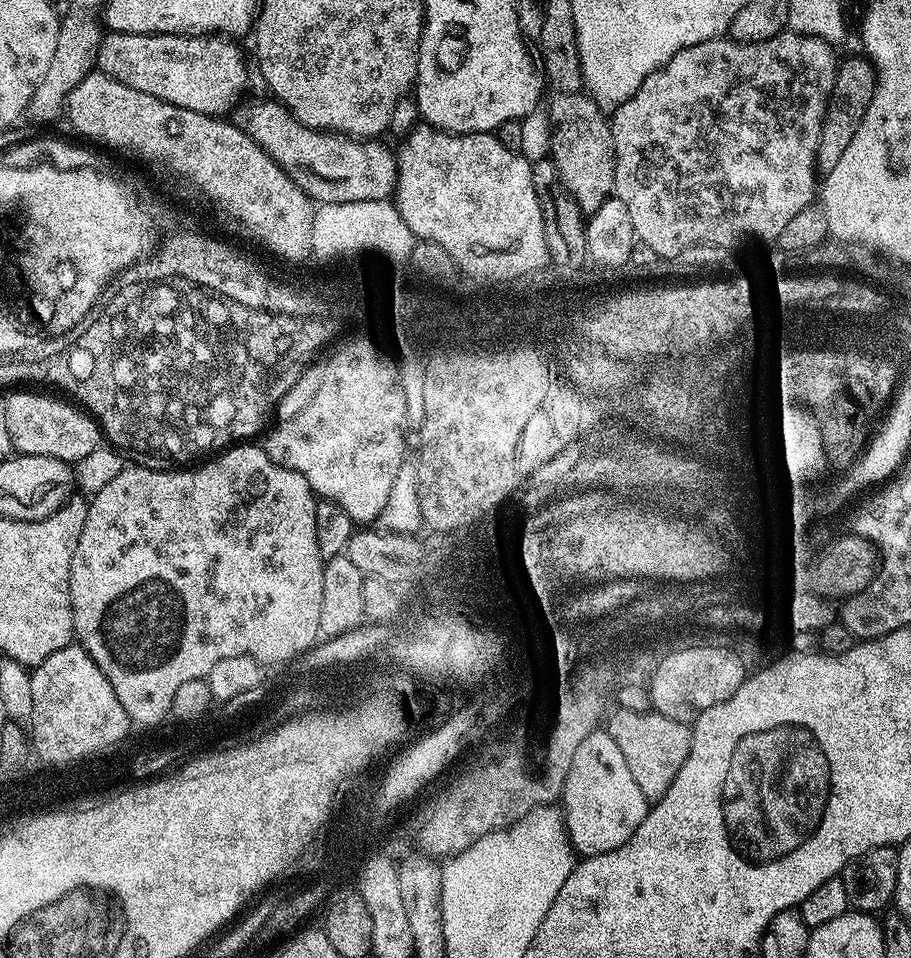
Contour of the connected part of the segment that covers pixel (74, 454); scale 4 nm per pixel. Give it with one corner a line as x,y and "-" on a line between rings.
16,390
8,400
8,432
12,436
12,446
17,453
75,462
86,458
90,450
101,447
102,429
87,411
81,410
67,399
55,400
54,397
43,396
40,392
43,391

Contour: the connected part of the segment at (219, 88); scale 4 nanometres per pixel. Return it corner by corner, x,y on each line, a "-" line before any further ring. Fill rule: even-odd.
108,32
99,37
94,57
99,71
167,104
203,116
227,117
248,84
248,68
235,39
223,34
185,36
165,32

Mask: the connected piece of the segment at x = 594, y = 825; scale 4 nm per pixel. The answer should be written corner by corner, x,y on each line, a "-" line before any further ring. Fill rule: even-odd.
595,730
578,746
564,782
562,811
573,849
584,858
615,851
636,833
638,826
647,818
649,807
650,802
642,790
638,790
638,782
634,782
634,774
630,774
630,766
626,766
626,758
622,758
622,750
618,750
618,742
614,742
607,730

